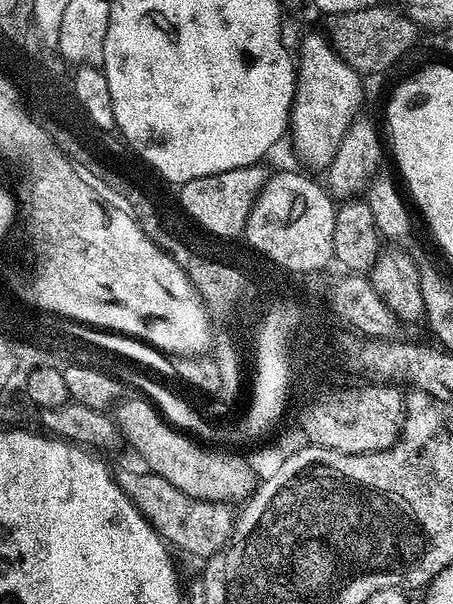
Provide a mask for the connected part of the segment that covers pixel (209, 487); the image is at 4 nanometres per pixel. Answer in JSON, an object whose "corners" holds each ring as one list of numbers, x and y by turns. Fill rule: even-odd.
{"corners":[[147,398,121,399,114,408,114,419,121,437,144,459,143,467,160,475,190,498,233,502,253,495,258,476,236,450,205,446,164,419,159,409],[116,410,116,412,115,412],[253,487,253,488,252,488],[244,496,244,497,243,497]]}

